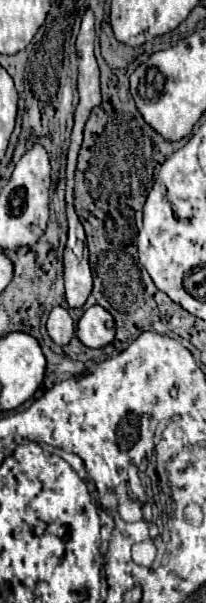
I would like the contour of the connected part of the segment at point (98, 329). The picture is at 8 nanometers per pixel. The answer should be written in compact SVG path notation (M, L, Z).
M90 306L78 320L80 342L88 348L104 348L114 340L114 318L102 306Z

